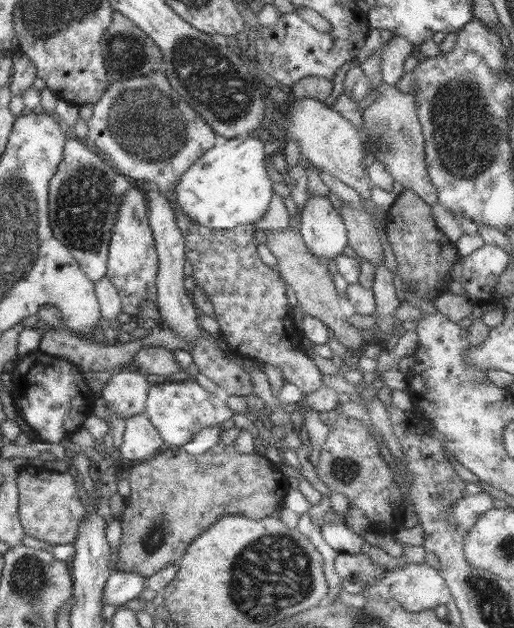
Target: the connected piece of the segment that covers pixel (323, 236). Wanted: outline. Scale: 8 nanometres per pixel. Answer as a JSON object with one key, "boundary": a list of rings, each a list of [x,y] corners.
{"boundary":[[[308,195],[296,230],[306,248],[324,264],[347,245],[344,223],[327,197]]]}

